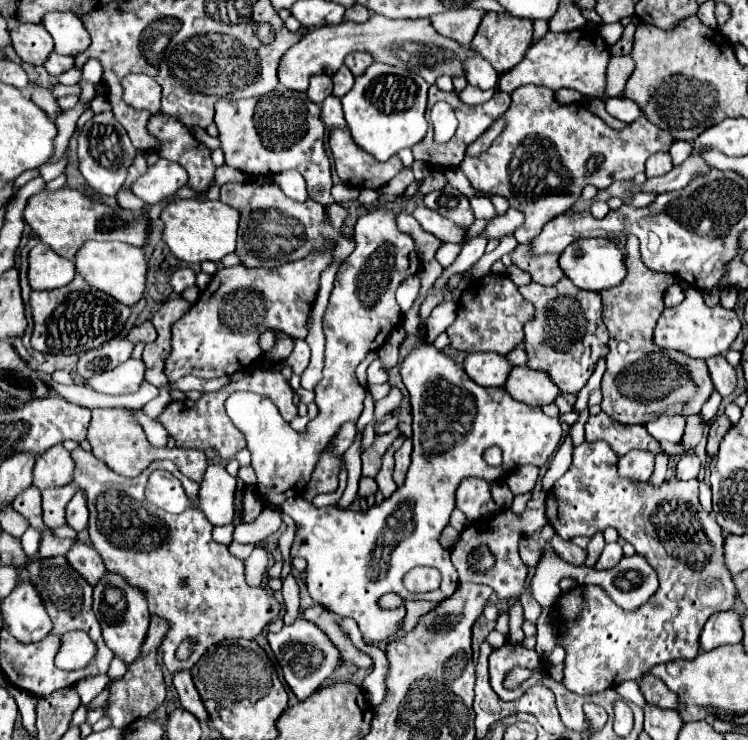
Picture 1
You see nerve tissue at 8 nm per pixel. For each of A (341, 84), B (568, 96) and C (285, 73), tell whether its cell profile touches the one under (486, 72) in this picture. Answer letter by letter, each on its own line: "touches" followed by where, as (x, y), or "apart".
A: apart
B: apart
C: touches (463, 63)

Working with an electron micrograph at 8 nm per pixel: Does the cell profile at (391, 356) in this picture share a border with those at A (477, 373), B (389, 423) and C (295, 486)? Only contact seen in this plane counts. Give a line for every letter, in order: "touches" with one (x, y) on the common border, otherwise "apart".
A: apart
B: apart
C: touches (387, 338)

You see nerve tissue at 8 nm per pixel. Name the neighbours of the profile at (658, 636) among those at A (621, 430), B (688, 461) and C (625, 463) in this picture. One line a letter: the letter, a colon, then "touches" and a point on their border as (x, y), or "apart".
A: touches (605, 443)
B: touches (684, 480)
C: touches (624, 477)

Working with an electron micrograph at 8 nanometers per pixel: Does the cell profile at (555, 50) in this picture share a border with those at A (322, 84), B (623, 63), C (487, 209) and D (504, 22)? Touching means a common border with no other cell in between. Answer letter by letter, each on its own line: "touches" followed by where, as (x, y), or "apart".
A: apart
B: touches (604, 77)
C: apart
D: touches (517, 63)

